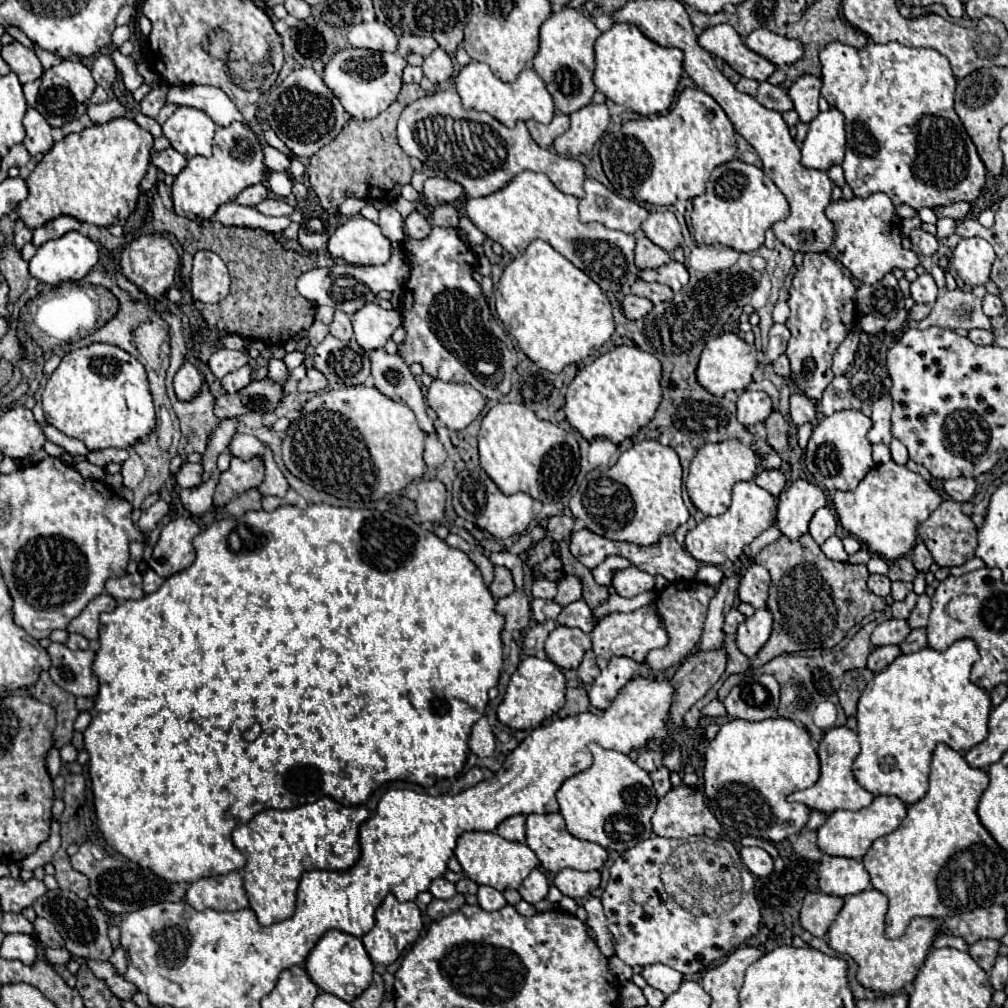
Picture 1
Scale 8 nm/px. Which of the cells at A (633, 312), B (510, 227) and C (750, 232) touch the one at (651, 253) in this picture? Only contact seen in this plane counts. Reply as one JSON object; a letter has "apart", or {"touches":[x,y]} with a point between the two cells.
{"A":"apart","B":{"touches":[634,255]},"C":"apart"}

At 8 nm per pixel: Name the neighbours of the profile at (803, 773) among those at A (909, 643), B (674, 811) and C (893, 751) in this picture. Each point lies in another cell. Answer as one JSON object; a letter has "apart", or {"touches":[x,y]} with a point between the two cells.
{"A":"apart","B":{"touches":[711,809]},"C":"apart"}

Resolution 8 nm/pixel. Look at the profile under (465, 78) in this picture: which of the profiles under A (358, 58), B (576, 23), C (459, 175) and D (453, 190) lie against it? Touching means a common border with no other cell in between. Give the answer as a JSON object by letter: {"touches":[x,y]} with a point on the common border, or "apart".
{"A":"apart","B":{"touches":[546,87]},"C":{"touches":[484,111]},"D":"apart"}

